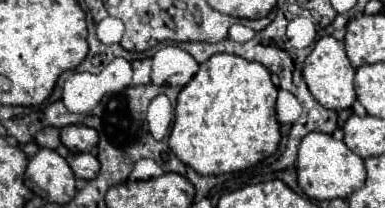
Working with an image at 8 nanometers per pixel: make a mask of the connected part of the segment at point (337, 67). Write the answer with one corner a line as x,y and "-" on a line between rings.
331,35
322,36
316,42
312,54
306,58
302,68
303,79
308,84
308,90
312,92
312,96
330,110
342,110
342,108
350,108
356,100
356,92
354,92
354,68
346,56
344,50
344,42
332,38

